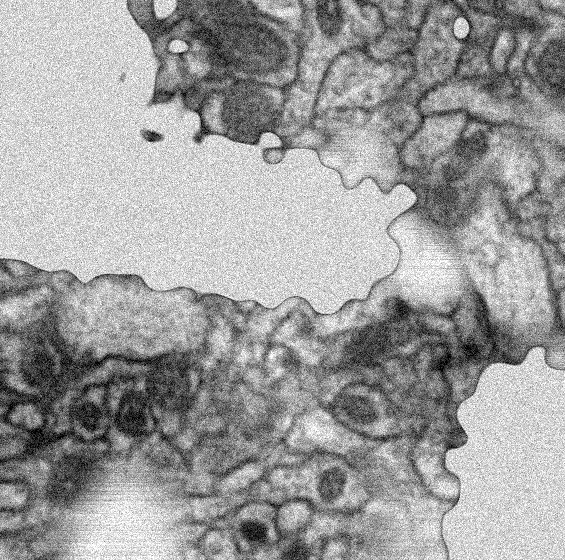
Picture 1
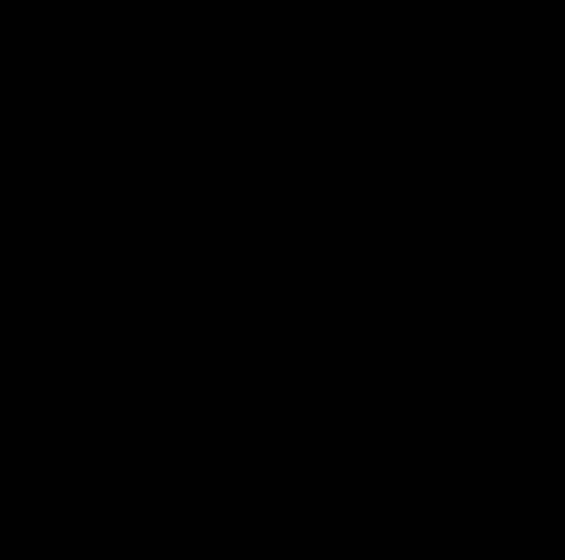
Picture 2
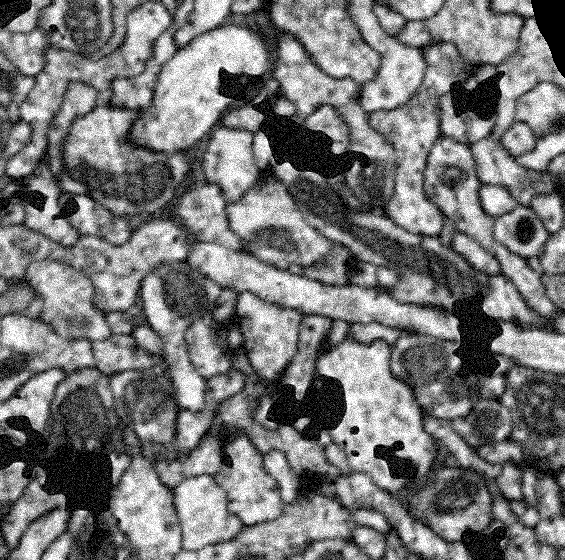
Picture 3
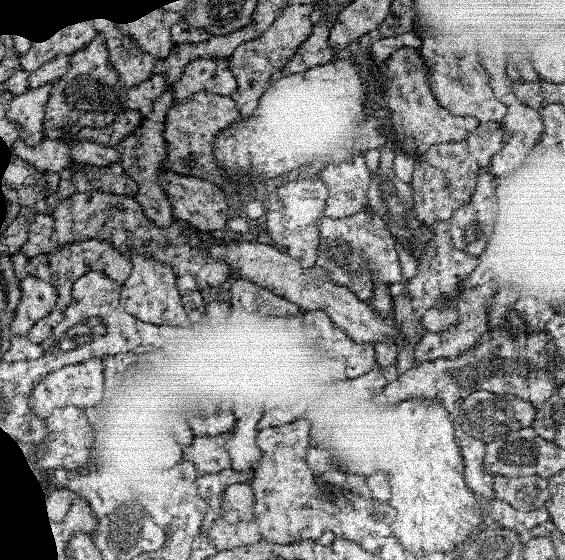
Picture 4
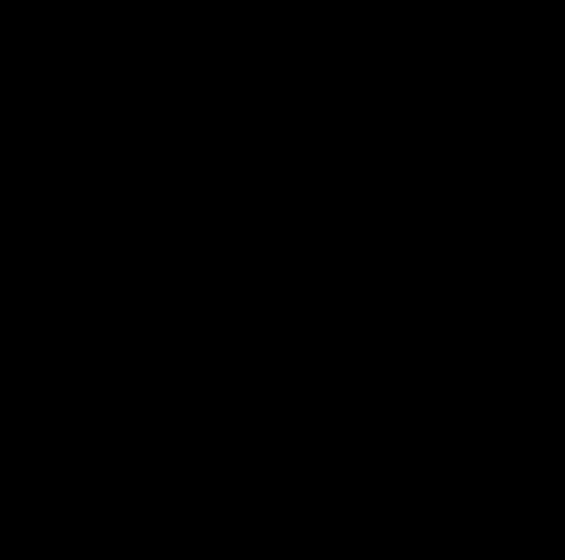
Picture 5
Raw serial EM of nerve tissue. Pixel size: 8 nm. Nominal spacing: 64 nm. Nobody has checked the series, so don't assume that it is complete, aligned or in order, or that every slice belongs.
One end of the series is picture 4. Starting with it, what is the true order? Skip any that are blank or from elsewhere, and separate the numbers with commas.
4, 1, 3

